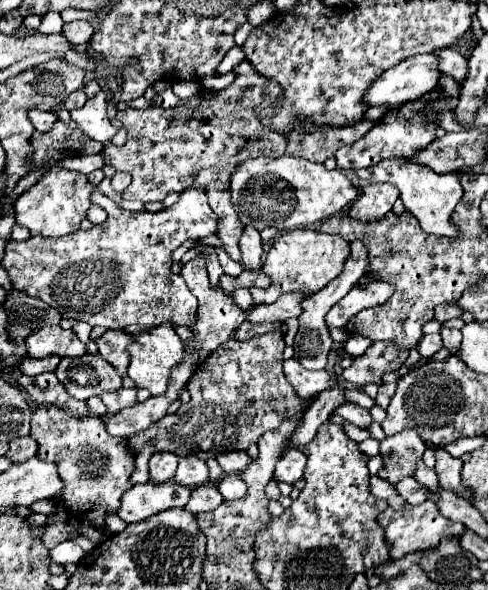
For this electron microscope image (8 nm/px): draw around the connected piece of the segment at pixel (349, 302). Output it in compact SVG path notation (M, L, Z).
M362 278L360 284L362 286L354 286L354 290L350 290L350 294L346 294L338 306L332 306L330 314L326 314L326 324L330 328L344 328L360 310L382 306L394 294L394 286L388 282L366 282L366 278Z

